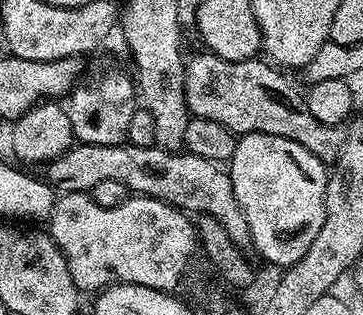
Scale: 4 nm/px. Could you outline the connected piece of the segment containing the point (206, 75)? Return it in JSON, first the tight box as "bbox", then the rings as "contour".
{"bbox":[184,53,345,164],"contour":[[[211,53],[203,54],[193,59],[191,56],[184,69],[186,105],[195,118],[218,121],[218,125],[226,125],[237,137],[250,133],[286,137],[298,141],[302,149],[310,149],[324,164],[335,164],[344,146],[345,132],[340,127],[322,125],[318,117],[313,117],[307,98],[284,76],[287,74],[283,70],[260,57],[226,61]]]}

